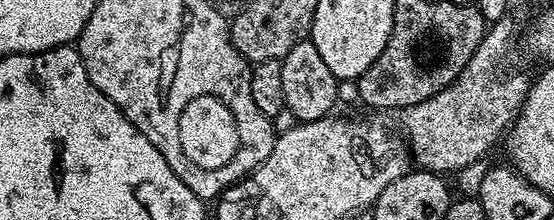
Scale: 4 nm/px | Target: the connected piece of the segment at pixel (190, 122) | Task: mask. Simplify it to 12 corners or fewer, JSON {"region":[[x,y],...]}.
{"region":[[224,97],[174,109],[180,153],[204,173],[242,155]]}

